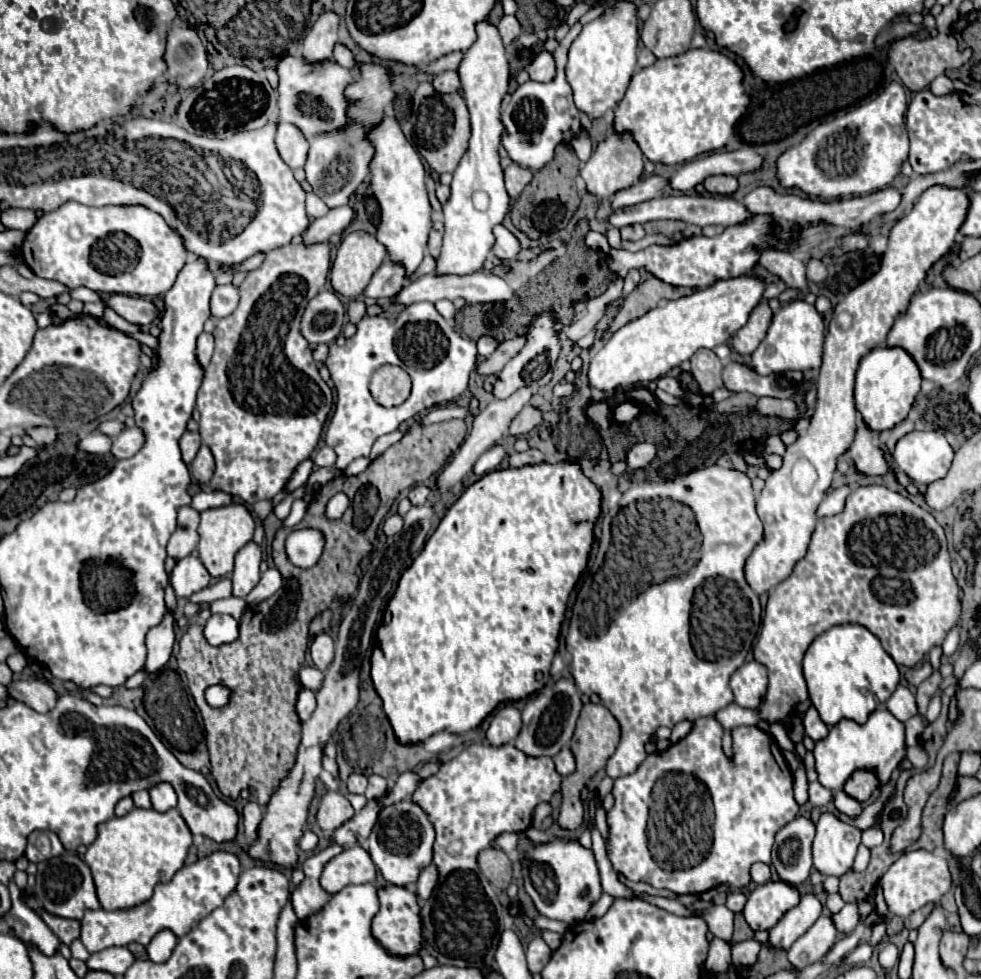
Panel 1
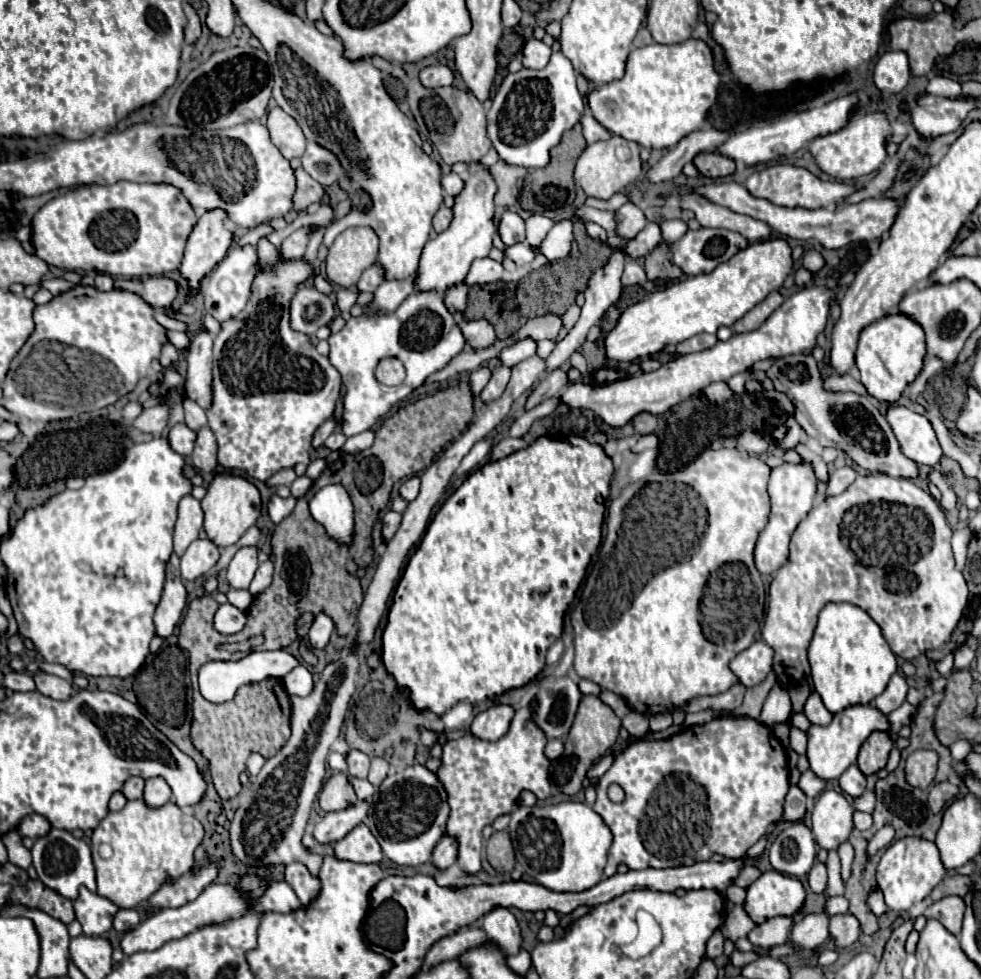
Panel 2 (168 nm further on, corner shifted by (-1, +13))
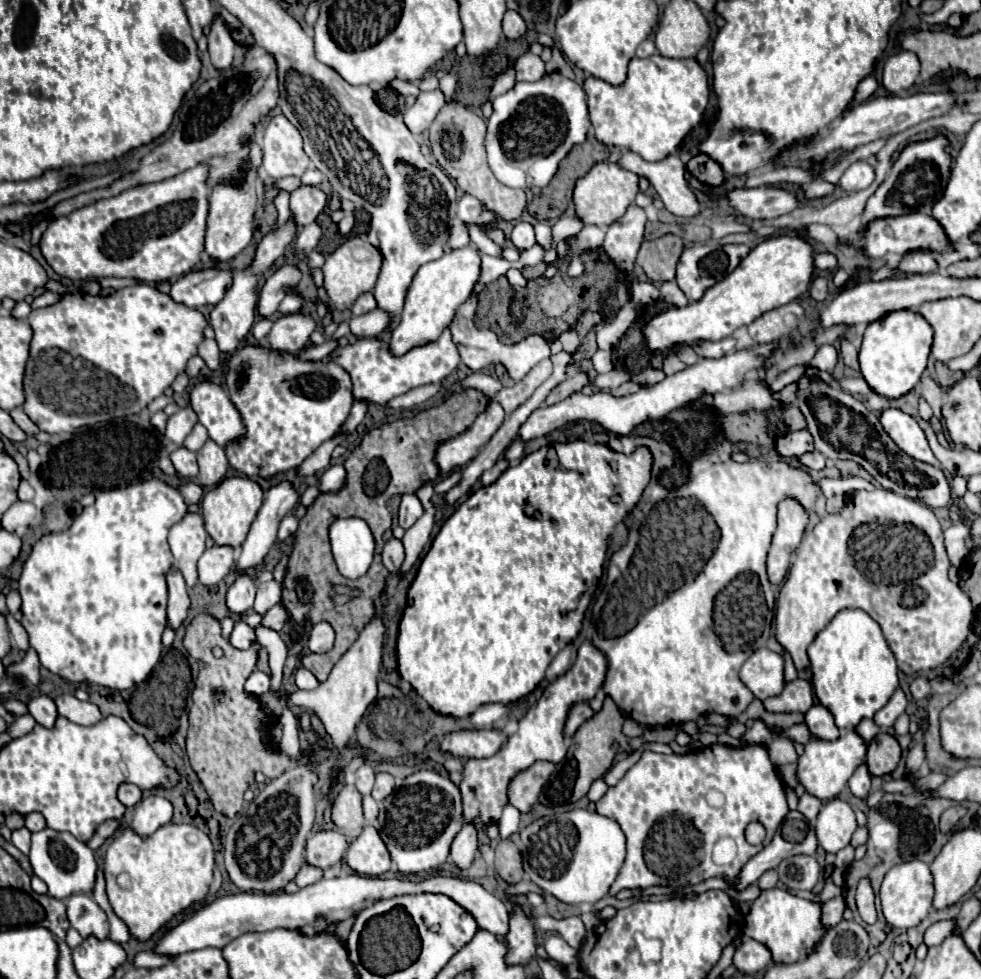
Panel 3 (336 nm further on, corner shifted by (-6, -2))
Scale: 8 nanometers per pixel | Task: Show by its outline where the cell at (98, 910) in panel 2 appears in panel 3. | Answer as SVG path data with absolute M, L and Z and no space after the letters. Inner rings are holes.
M72 894L66 900L66 914L70 920L70 926L80 932L82 938L94 934L96 938L104 940L108 938L108 916L106 912L96 904L92 894Z

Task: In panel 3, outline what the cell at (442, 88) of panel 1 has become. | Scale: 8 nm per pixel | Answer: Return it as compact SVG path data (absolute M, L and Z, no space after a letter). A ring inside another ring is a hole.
M440 90L420 92L414 106L408 108L402 114L404 124L408 126L408 130L412 134L422 134L422 132L426 132L430 128L432 120L436 118L436 114L440 112L442 106L444 106L444 94Z

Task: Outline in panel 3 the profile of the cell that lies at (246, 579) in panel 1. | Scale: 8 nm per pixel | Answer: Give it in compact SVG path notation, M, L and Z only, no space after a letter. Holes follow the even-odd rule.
M240 574L236 582L228 588L226 594L226 604L232 614L244 614L246 610L252 608L254 604L254 594L256 594L256 584L250 576Z

